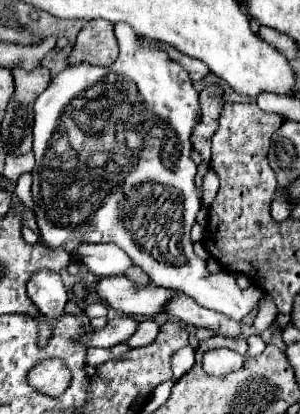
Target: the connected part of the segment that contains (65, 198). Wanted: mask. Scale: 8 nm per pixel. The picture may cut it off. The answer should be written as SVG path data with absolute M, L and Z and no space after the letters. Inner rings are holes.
M126 24L116 26L116 38L120 54L114 64L106 68L88 64L68 66L36 98L32 126L32 152L36 156L32 198L38 234L48 250L64 250L68 254L74 254L82 244L114 242L156 286L182 292L200 306L240 322L260 304L264 292L256 286L240 290L232 272L226 272L226 278L210 274L206 262L194 254L190 240L190 228L200 210L200 196L194 184L196 164L190 158L190 136L200 122L198 92L182 66L166 58L162 50L140 44L138 36ZM66 120L74 122L86 134L84 150L66 150Z

